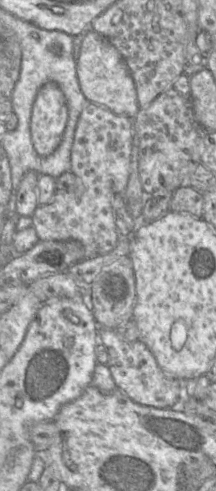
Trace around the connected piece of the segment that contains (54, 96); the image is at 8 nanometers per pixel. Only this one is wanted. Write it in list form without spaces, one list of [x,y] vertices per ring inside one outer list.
[[[55,82],[43,85],[33,103],[31,138],[40,157],[51,155],[60,145],[68,120],[65,96]]]

